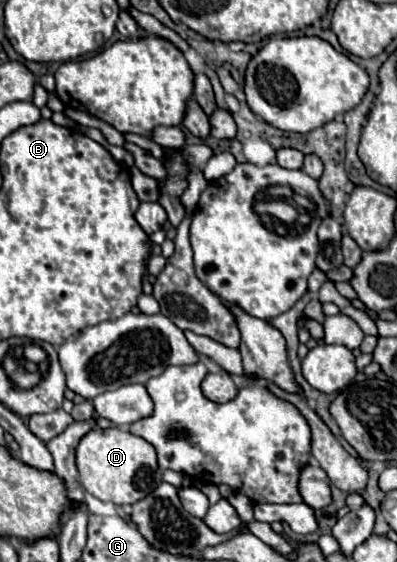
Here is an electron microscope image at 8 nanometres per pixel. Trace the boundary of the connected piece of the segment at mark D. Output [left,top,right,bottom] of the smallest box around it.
[77,429,163,505]

